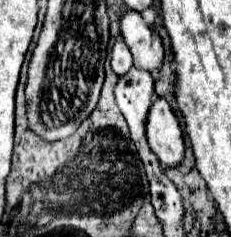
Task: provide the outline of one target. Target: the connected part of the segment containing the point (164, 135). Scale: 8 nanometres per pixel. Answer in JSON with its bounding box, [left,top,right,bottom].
[146,96,184,166]

